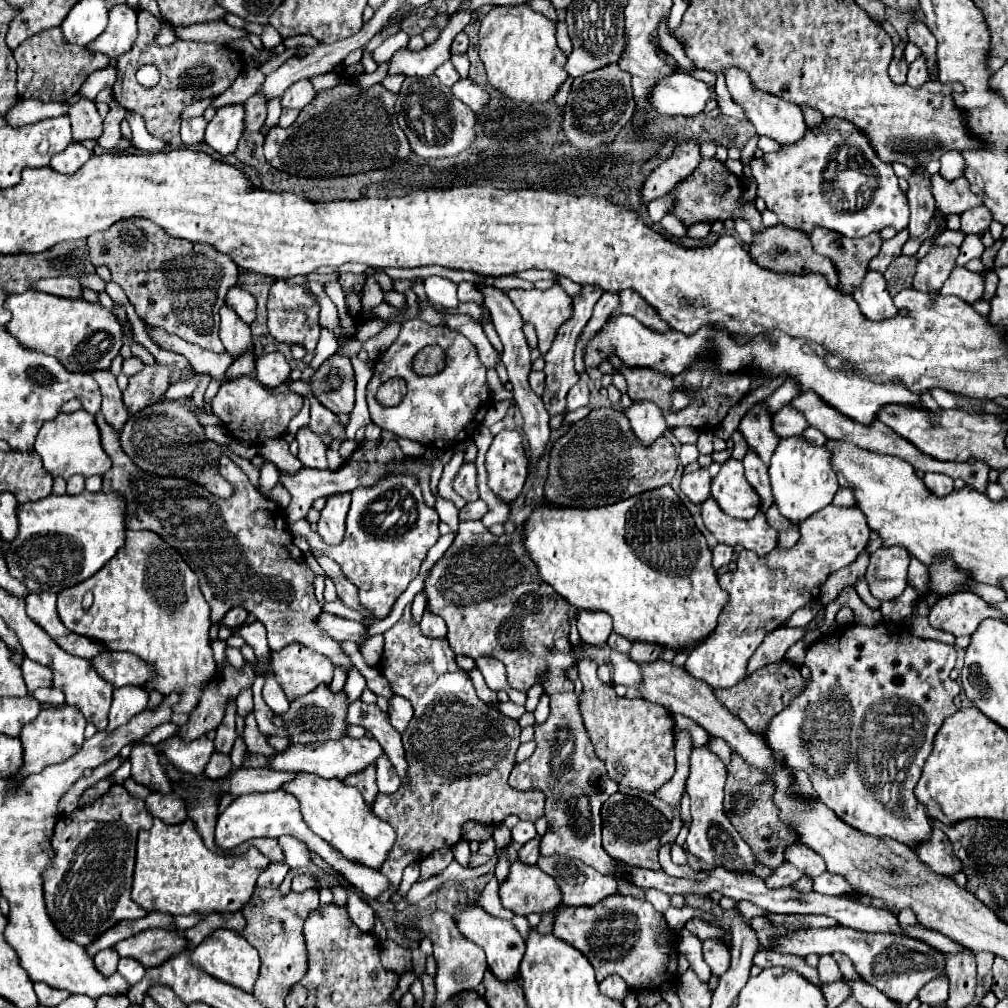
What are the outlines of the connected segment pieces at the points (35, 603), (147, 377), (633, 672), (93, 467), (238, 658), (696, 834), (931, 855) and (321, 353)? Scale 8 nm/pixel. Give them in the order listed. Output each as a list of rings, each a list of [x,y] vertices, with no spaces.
[[[29,593],[27,595],[27,615],[45,629],[53,639],[63,637],[69,633],[69,629],[61,623],[57,609],[55,609],[57,595],[53,593]]]
[[[155,361],[153,365],[143,365],[143,369],[129,377],[129,385],[123,391],[123,403],[129,411],[129,415],[139,413],[143,407],[155,403],[153,397],[159,397],[159,393],[165,393],[173,385],[171,369]]]
[[[611,651],[611,663],[615,667],[612,674],[613,685],[625,685],[625,687],[635,687],[641,683],[641,673],[637,671],[637,663],[631,661],[629,655]]]
[[[75,411],[75,413],[59,413],[57,419],[47,421],[43,429],[39,429],[39,437],[35,441],[35,451],[43,459],[43,467],[51,477],[61,475],[65,481],[71,475],[103,475],[111,467],[111,459],[101,447],[99,429],[95,425],[95,419],[87,411]]]
[[[227,646],[226,655],[228,662],[238,669],[242,669],[246,664],[246,660],[242,656],[240,649]]]
[[[709,743],[691,749],[689,777],[687,777],[687,795],[691,799],[691,827],[687,835],[687,849],[705,861],[709,867],[727,867],[733,871],[753,871],[755,855],[749,845],[735,831],[731,821],[723,811],[723,787],[727,779],[727,769],[721,759],[709,749]]]
[[[933,829],[931,839],[923,841],[923,845],[917,845],[915,853],[935,873],[943,873],[943,875],[951,877],[953,873],[961,871],[961,861],[953,855],[951,843],[941,829]]]
[[[321,327],[319,342],[314,351],[315,356],[310,362],[311,367],[317,370],[326,359],[337,351],[338,347],[338,342],[333,333]]]

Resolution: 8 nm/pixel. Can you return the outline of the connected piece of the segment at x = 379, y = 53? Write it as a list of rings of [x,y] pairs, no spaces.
[[[399,31],[397,35],[385,39],[375,51],[371,51],[371,55],[373,55],[373,59],[375,59],[377,63],[381,63],[381,61],[389,61],[389,57],[391,57],[397,49],[401,49],[403,45],[407,45],[409,39],[411,39],[411,35],[407,35],[405,31]]]

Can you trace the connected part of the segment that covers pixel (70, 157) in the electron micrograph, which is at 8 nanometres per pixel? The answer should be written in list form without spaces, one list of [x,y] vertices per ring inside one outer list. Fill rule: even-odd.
[[[73,141],[63,153],[57,153],[51,157],[51,167],[59,173],[75,173],[87,159],[91,157],[91,151],[87,151],[79,141]]]

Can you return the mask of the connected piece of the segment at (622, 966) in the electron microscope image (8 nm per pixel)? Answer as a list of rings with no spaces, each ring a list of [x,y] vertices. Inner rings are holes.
[[[611,895],[599,901],[599,905],[593,907],[559,907],[553,911],[553,935],[563,939],[565,943],[573,945],[579,949],[589,963],[595,969],[597,981],[603,981],[607,975],[619,975],[625,979],[625,983],[631,989],[657,989],[663,981],[673,981],[675,979],[675,947],[657,947],[653,943],[655,935],[667,929],[665,917],[653,909],[651,903],[639,901],[635,897],[623,897],[623,895]]]

